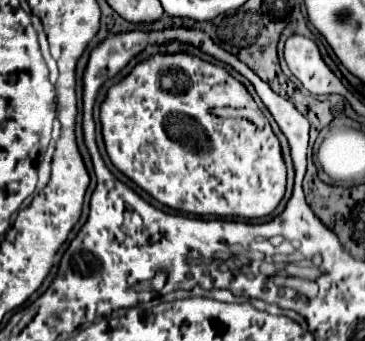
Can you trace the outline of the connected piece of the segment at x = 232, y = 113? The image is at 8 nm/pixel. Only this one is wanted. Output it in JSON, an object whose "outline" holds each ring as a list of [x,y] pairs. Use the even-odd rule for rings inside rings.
{"outline":[[[189,54],[149,56],[125,80],[109,88],[107,100],[101,104],[101,124],[111,162],[155,200],[173,210],[253,220],[271,214],[285,194],[285,162],[267,118],[241,82],[229,76],[225,68],[201,58]],[[241,112],[253,112],[255,122],[243,118]]]}

